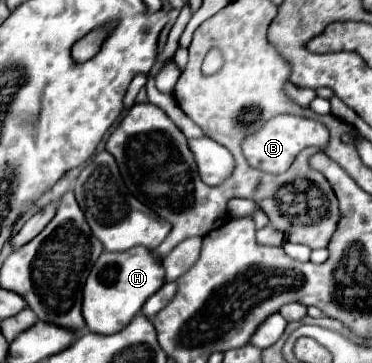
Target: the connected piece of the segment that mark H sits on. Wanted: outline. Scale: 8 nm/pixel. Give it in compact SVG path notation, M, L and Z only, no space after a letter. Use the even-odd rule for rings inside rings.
M133 247L123 253L103 253L83 285L83 317L87 329L99 335L121 331L143 307L143 303L163 285L163 265L157 263L149 249Z

